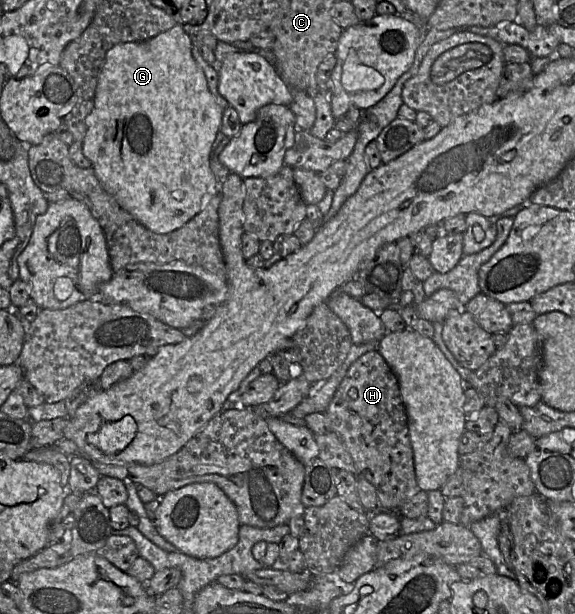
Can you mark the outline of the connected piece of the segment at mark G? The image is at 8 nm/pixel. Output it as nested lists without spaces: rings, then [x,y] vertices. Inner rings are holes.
[[[180,25],[161,32],[145,41],[124,42],[114,45],[107,51],[95,92],[94,106],[85,118],[86,133],[82,143],[84,156],[92,163],[94,173],[102,188],[131,214],[139,223],[157,234],[167,234],[181,228],[198,214],[216,194],[220,194],[220,183],[210,168],[213,142],[220,131],[223,108],[216,102],[210,92],[203,69],[194,60],[191,50],[192,42]]]

